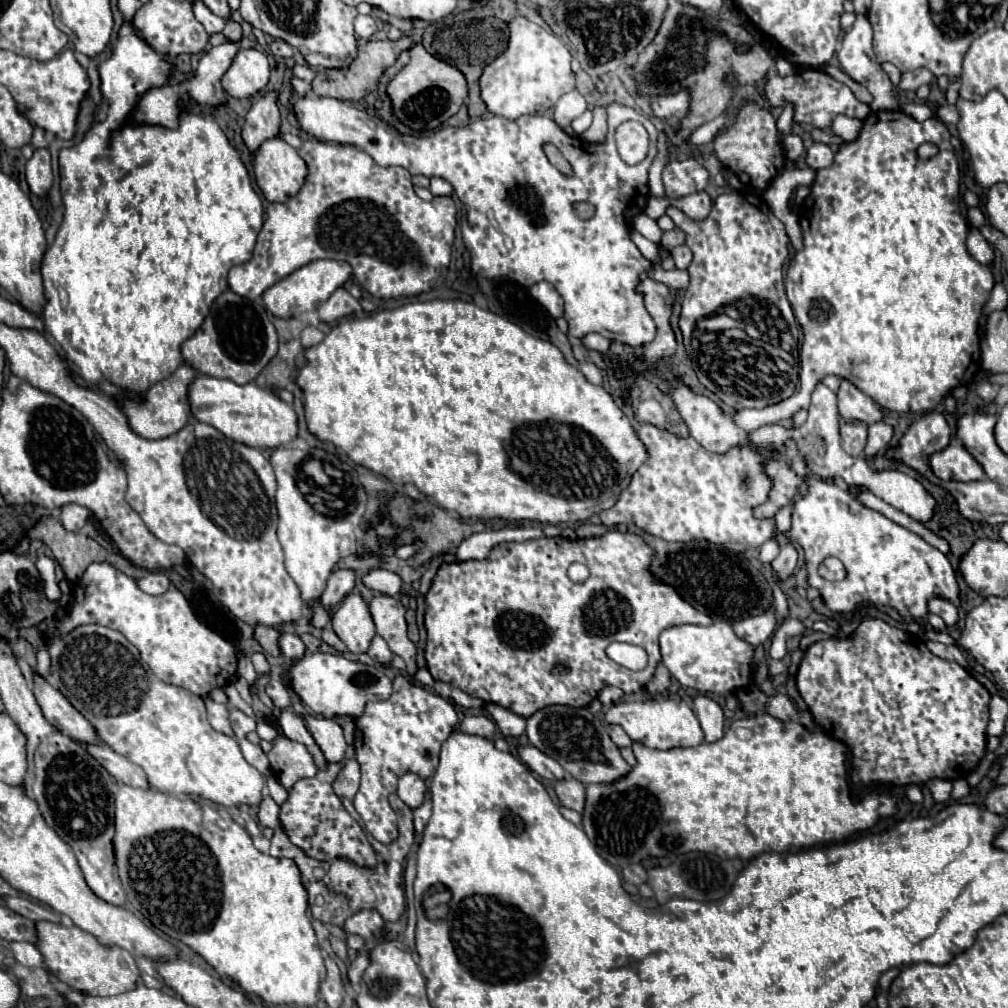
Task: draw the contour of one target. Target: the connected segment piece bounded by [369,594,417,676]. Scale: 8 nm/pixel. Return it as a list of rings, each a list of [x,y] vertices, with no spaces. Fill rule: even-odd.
[[[379,594],[369,602],[369,612],[375,622],[375,632],[387,642],[393,654],[399,654],[407,664],[407,674],[415,676],[417,672],[417,646],[407,638],[405,608],[399,600]]]

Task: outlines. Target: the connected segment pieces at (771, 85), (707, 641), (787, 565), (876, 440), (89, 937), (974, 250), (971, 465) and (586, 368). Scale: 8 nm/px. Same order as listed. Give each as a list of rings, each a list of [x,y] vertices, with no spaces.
[[[815,68],[799,70],[793,76],[785,76],[785,78],[781,78],[779,74],[773,74],[769,82],[765,84],[765,96],[773,108],[785,106],[789,102],[795,104],[795,122],[811,124],[815,128],[829,128],[833,118],[839,114],[859,118],[859,120],[863,120],[869,114],[869,106],[859,102],[845,84],[837,82],[829,74],[815,70]]]
[[[713,622],[711,626],[673,626],[661,632],[661,662],[671,676],[685,688],[699,692],[727,694],[745,688],[751,682],[753,646],[741,640],[727,622]]]
[[[791,542],[781,544],[781,552],[771,562],[771,568],[773,568],[773,574],[777,576],[777,580],[779,582],[787,580],[793,574],[795,564],[797,564],[797,550],[795,550],[795,546]]]
[[[877,422],[877,424],[871,424],[869,426],[869,436],[867,436],[867,446],[865,446],[865,456],[867,458],[873,458],[877,452],[885,450],[889,440],[893,436],[893,428],[885,422]]]
[[[58,915],[61,917],[59,924],[47,920],[35,922],[35,948],[41,952],[45,966],[61,982],[65,982],[73,990],[81,990],[91,996],[115,996],[135,988],[135,982],[139,980],[139,970],[133,956],[127,950],[119,946],[103,946],[93,934],[75,926],[68,916]]]
[[[971,228],[971,230],[969,230],[967,248],[969,248],[969,254],[971,254],[977,262],[991,264],[991,260],[993,260],[993,250],[991,250],[989,242],[981,236],[981,232],[979,232],[977,228]]]
[[[959,442],[949,444],[941,452],[935,452],[929,458],[929,464],[941,480],[971,482],[971,480],[983,480],[985,478],[985,470],[981,468],[981,464]]]
[[[583,362],[581,366],[579,366],[579,370],[585,374],[585,378],[591,382],[591,384],[601,384],[603,382],[603,378],[601,378],[601,372],[599,372],[599,368],[595,366],[595,364],[591,364],[591,362]]]

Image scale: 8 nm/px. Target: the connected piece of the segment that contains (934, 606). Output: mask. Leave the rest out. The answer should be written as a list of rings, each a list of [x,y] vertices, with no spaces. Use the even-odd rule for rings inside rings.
[[[935,598],[929,602],[929,612],[937,614],[943,618],[943,622],[947,626],[955,626],[959,622],[959,614],[957,614],[957,608],[949,602],[949,600],[943,600],[943,598]]]

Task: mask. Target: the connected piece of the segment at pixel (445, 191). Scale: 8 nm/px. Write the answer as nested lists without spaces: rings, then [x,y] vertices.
[[[431,178],[429,190],[433,196],[451,196],[453,194],[453,186],[443,178]]]

